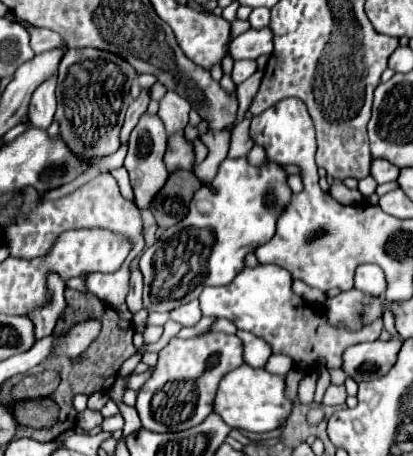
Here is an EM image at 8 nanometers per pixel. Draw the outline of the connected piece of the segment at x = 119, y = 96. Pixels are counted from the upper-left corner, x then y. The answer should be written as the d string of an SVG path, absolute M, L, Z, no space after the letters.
M69 49L59 63L57 79L57 113L59 133L67 149L81 159L99 159L119 149L119 131L125 119L129 89L135 79L135 71L121 57L87 49Z

